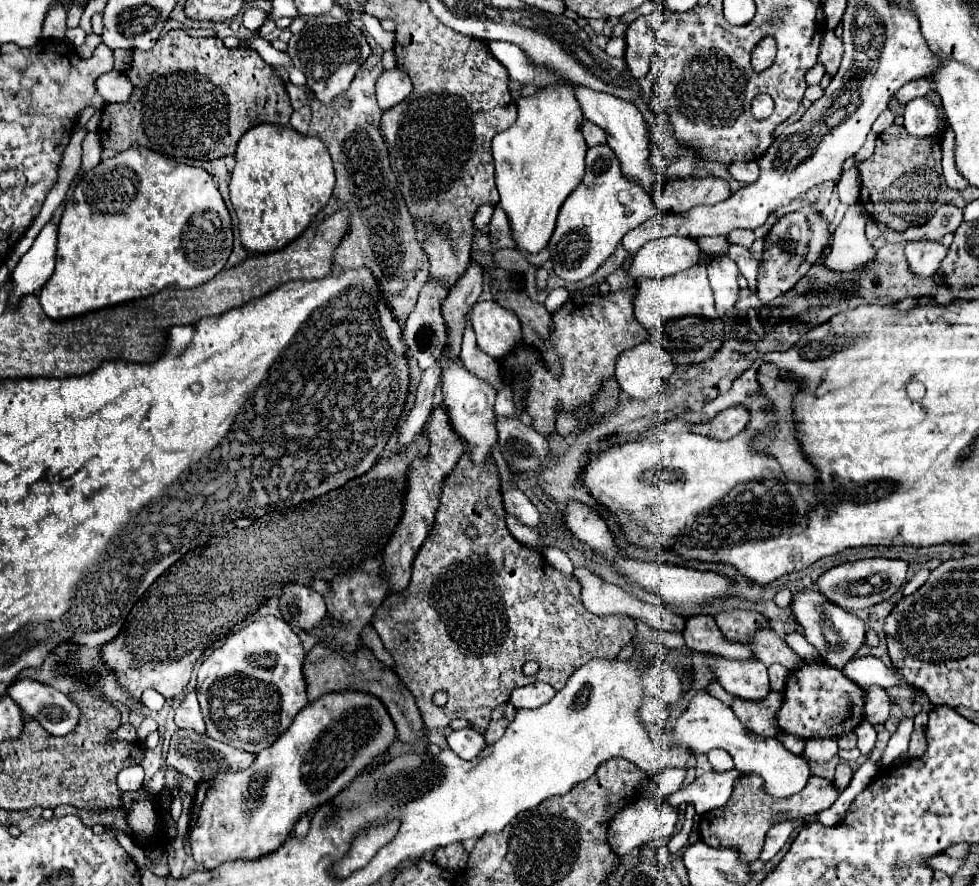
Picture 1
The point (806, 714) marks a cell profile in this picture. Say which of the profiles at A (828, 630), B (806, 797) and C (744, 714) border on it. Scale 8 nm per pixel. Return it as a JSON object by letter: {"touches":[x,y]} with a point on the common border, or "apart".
{"A":{"touches":[831,665]},"B":"apart","C":{"touches":[778,710]}}

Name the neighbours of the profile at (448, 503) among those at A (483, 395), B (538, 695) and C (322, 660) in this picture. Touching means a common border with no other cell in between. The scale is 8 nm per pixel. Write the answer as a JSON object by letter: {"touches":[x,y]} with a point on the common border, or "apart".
{"A":{"touches":[474,462]},"B":{"touches":[531,683]},"C":{"touches":[414,699]}}

